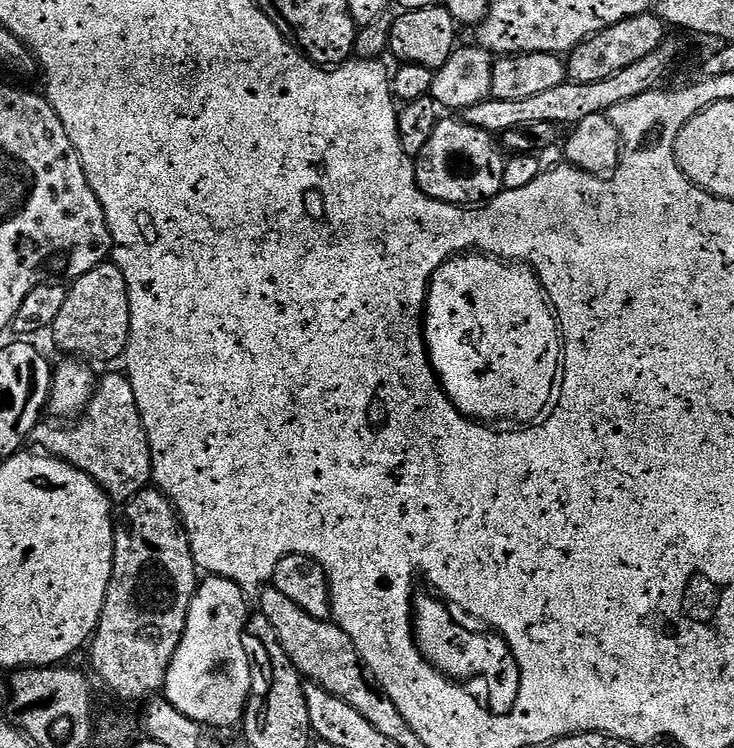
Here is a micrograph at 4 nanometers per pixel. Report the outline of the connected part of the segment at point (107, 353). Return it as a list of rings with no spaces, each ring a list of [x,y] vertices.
[[[115,262],[99,264],[94,270],[71,281],[68,297],[58,310],[50,329],[52,340],[72,358],[119,361],[130,338],[130,298],[128,283]]]

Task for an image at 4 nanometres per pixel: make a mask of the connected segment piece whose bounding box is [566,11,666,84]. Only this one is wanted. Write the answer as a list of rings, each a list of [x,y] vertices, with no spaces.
[[[647,11],[594,34],[567,53],[568,80],[574,84],[602,82],[602,78],[610,78],[618,74],[618,70],[626,70],[626,66],[634,66],[634,62],[646,58],[650,50],[658,50],[658,46],[664,43],[666,39],[664,31],[666,31],[664,21],[651,11]]]

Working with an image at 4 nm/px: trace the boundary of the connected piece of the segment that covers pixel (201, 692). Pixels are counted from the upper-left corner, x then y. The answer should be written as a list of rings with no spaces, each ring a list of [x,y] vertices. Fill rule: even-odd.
[[[209,575],[201,579],[196,597],[190,602],[188,621],[178,642],[178,650],[172,655],[172,661],[166,670],[162,696],[186,718],[195,720],[201,726],[213,724],[216,728],[228,728],[231,724],[239,725],[242,720],[241,709],[252,694],[254,660],[252,664],[248,648],[244,645],[250,609],[244,600],[247,600],[245,592],[226,578]]]

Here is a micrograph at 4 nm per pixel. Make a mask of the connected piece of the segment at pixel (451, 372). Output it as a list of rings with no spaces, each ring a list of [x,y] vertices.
[[[461,254],[459,256],[452,257],[451,260],[448,260],[444,265],[442,265],[439,270],[437,270],[434,275],[432,275],[432,281],[428,287],[428,302],[424,305],[424,341],[428,347],[428,357],[432,363],[432,368],[436,372],[437,378],[440,379],[440,384],[444,388],[444,393],[450,398],[450,402],[454,402],[454,406],[459,410],[460,413],[464,416],[468,416],[471,420],[479,420],[481,422],[496,422],[492,420],[513,420],[513,425],[516,426],[528,426],[533,422],[539,421],[540,416],[544,412],[544,407],[551,405],[554,400],[554,393],[558,388],[558,373],[562,368],[562,333],[558,327],[558,320],[554,315],[554,309],[549,303],[549,299],[544,294],[543,288],[540,286],[540,278],[536,275],[533,269],[519,263],[519,262],[505,262],[495,255],[492,254]]]

